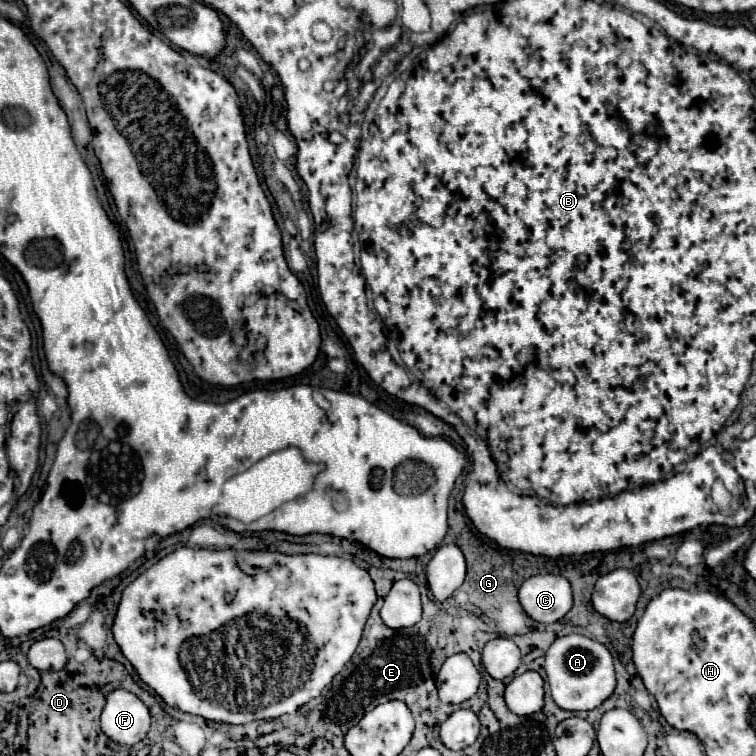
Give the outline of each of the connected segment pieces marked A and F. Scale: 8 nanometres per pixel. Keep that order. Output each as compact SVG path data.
M566 635L556 639L546 653L546 675L552 699L566 711L590 711L600 707L616 687L616 673L610 651L594 639L584 635Z
M116 689L108 695L102 711L102 731L116 743L134 745L142 741L150 727L148 707L130 691Z

